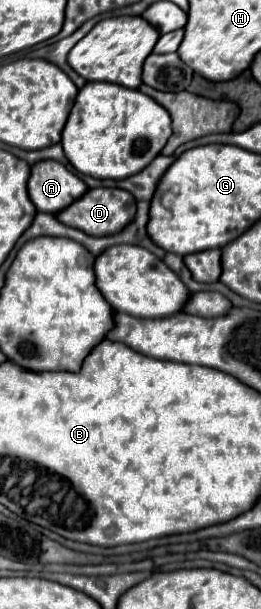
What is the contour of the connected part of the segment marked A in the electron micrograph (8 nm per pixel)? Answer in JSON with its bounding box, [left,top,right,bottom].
[28,160,86,214]

